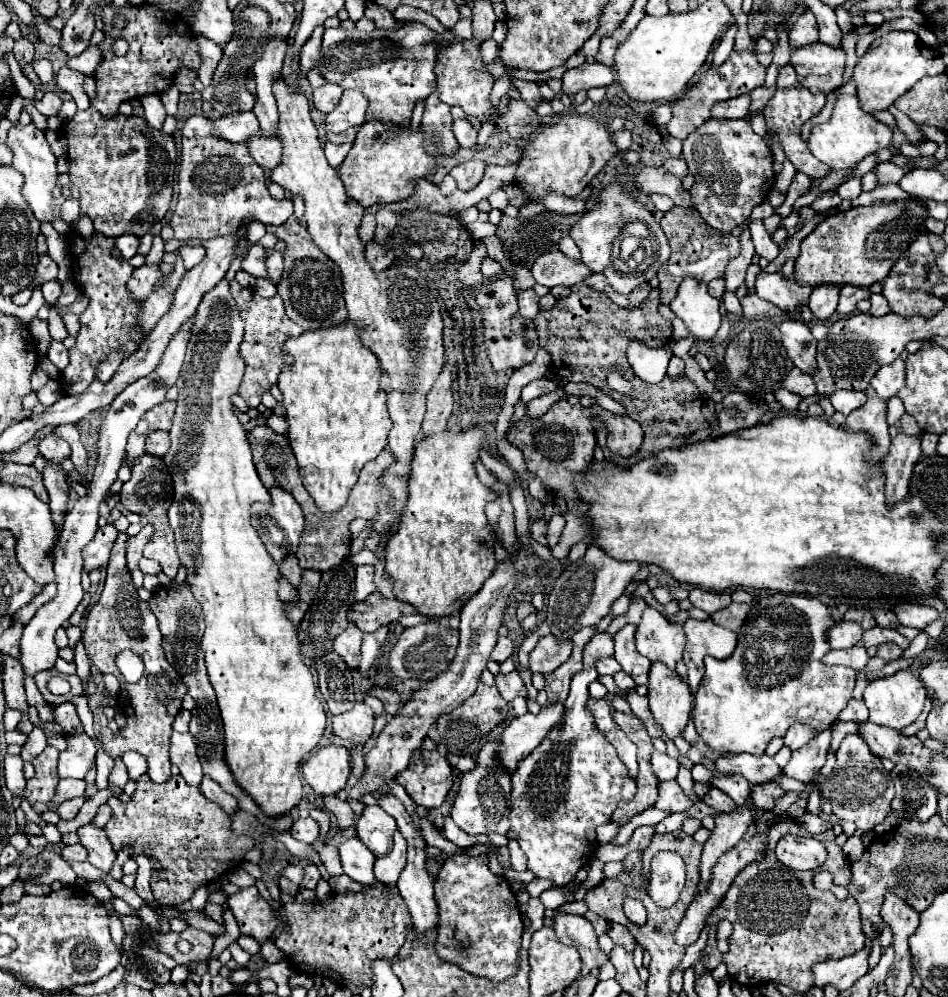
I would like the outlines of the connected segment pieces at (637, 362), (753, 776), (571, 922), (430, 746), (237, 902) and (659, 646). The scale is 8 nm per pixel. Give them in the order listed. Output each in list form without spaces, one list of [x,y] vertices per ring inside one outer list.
[[[632,340],[626,356],[628,356],[628,362],[634,374],[640,380],[648,384],[658,384],[666,376],[666,368],[672,358],[672,350],[670,348],[648,348],[640,344],[638,340]]]
[[[736,754],[731,759],[720,757],[716,760],[716,768],[722,774],[742,774],[750,784],[766,784],[782,774],[782,768],[774,762],[774,758],[766,754]]]
[[[556,914],[554,930],[560,940],[578,948],[582,958],[582,976],[588,976],[592,968],[600,968],[608,962],[608,956],[598,946],[598,936],[592,924],[584,916]]]
[[[424,738],[422,746],[412,752],[408,768],[396,774],[396,780],[418,806],[430,810],[442,806],[454,784],[454,774],[446,756],[430,738]]]
[[[256,886],[240,888],[236,894],[228,896],[228,908],[232,910],[240,932],[264,942],[272,938],[272,932],[278,924],[270,904],[258,894]]]
[[[650,606],[642,612],[642,620],[636,628],[636,648],[642,656],[646,656],[652,662],[662,662],[670,670],[675,670],[676,660],[683,658],[685,644],[686,636],[681,625],[670,624],[658,610]]]

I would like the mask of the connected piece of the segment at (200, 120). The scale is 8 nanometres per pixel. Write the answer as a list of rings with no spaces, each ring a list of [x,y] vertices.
[[[190,116],[182,128],[182,164],[178,174],[180,196],[170,226],[174,238],[210,240],[234,234],[242,220],[258,220],[262,224],[284,224],[292,214],[292,200],[274,200],[266,188],[264,170],[250,156],[246,144],[234,144],[212,134],[214,122],[206,116]]]

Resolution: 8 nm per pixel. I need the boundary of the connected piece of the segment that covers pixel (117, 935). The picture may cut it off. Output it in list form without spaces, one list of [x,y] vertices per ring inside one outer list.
[[[110,912],[110,934],[112,934],[112,940],[114,940],[114,944],[118,944],[118,950],[120,952],[124,952],[122,950],[122,942],[124,942],[124,928],[122,928],[122,922],[118,920],[118,916],[114,914],[114,912]]]

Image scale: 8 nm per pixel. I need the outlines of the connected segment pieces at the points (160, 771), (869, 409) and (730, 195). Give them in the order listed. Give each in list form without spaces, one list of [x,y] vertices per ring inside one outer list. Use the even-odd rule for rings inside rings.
[[[120,532],[110,554],[108,562],[108,576],[104,582],[104,590],[100,600],[90,608],[86,616],[86,626],[82,632],[82,642],[86,646],[88,658],[96,664],[100,672],[110,672],[120,680],[120,694],[118,694],[118,704],[120,710],[126,714],[128,724],[120,734],[116,736],[106,728],[102,732],[104,736],[104,752],[112,756],[114,760],[120,758],[124,752],[134,750],[140,752],[142,756],[148,756],[148,776],[154,782],[164,782],[170,778],[170,756],[168,756],[168,742],[172,734],[172,722],[174,716],[180,710],[182,698],[188,692],[188,686],[182,682],[180,674],[168,664],[164,650],[162,650],[162,636],[160,628],[156,624],[156,616],[150,612],[148,602],[138,598],[138,590],[134,586],[132,574],[126,566],[126,540],[128,534]],[[122,650],[132,650],[136,652],[146,668],[136,684],[128,684],[122,676],[118,676],[118,668],[114,668],[114,658]]]
[[[868,386],[864,392],[868,396],[868,402],[846,418],[846,428],[868,432],[876,444],[876,448],[868,454],[868,460],[880,462],[886,456],[888,444],[890,444],[888,422],[886,422],[886,402],[876,396],[872,386]]]
[[[710,118],[684,140],[682,156],[694,176],[694,186],[690,188],[692,206],[712,228],[720,232],[732,232],[738,224],[750,218],[752,208],[764,202],[774,188],[772,152],[764,138],[752,130],[748,118]]]

